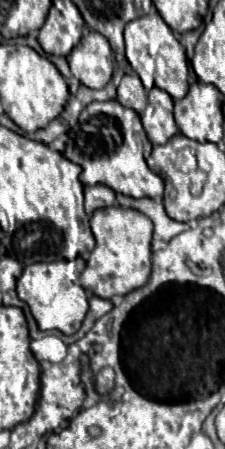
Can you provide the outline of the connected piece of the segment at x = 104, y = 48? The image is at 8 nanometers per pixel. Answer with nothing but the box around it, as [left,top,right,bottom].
[68,32,114,88]

